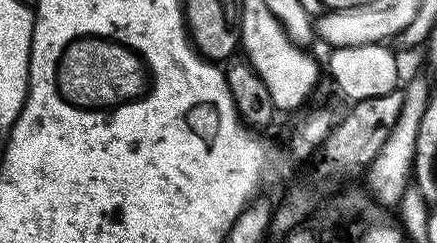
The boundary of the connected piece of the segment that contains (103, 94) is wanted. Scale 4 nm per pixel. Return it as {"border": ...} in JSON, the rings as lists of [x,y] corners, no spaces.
{"border":[[[79,37],[61,53],[57,64],[57,90],[64,101],[78,109],[109,111],[127,101],[136,101],[147,89],[147,65],[130,46],[107,37]]]}

